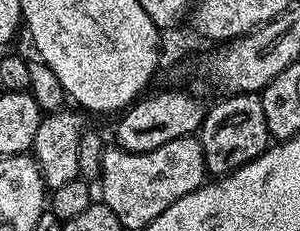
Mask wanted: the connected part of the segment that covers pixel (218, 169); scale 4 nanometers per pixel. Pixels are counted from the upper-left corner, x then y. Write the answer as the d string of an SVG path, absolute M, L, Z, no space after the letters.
M233 93L222 103L210 106L201 122L199 138L205 170L210 176L230 175L235 169L250 163L270 146L271 136L267 129L267 117L263 117L263 101L257 93Z

